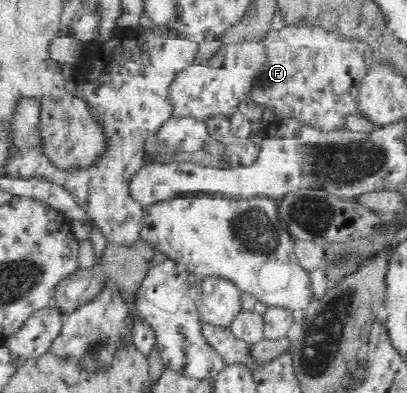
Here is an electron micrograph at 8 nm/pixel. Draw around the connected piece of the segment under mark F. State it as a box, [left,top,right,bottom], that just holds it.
[169,20,373,132]

